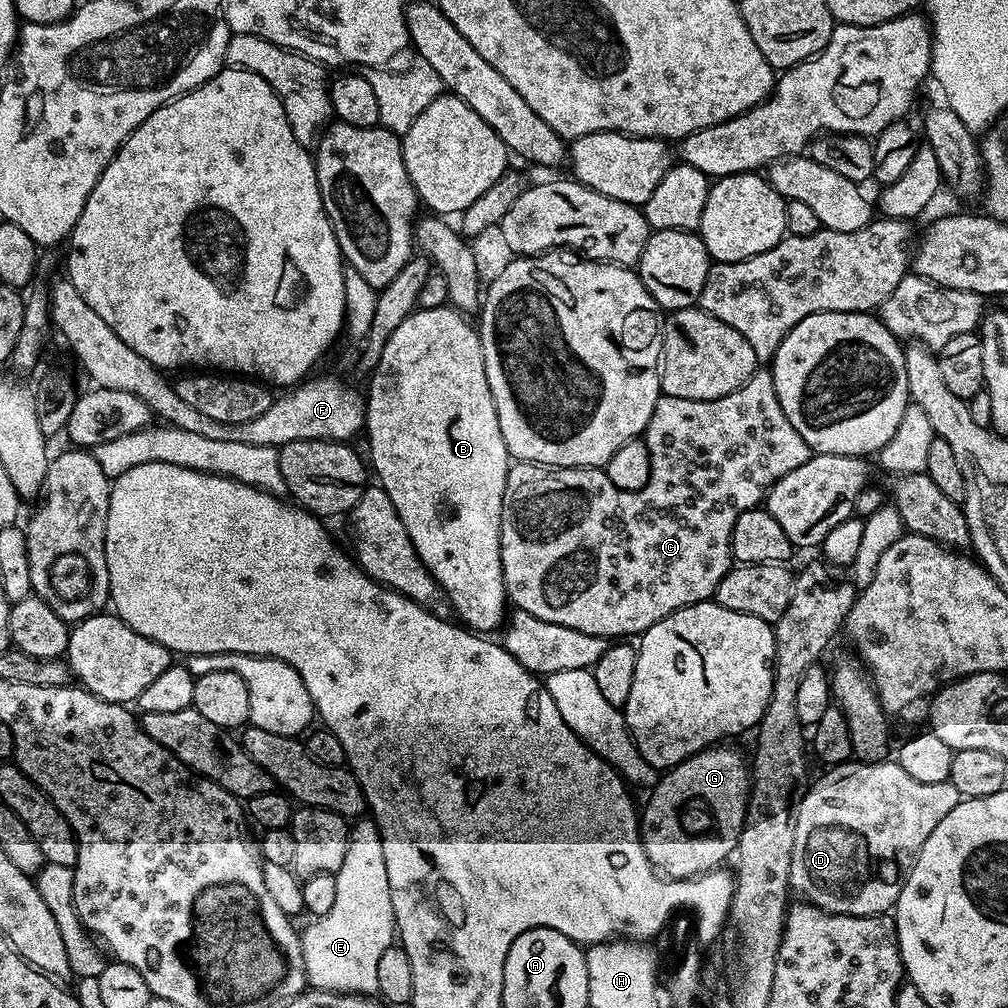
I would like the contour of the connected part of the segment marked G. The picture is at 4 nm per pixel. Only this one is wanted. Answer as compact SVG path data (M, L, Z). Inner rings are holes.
M713 746L703 749L684 760L675 768L667 769L657 779L656 787L647 793L648 801L639 813L640 838L644 842L646 858L665 878L691 880L721 867L724 859L736 850L740 832L744 829L744 815L748 813L750 795L750 768L732 748ZM691 800L708 807L712 815L712 828L704 836L684 832L684 820L680 811Z

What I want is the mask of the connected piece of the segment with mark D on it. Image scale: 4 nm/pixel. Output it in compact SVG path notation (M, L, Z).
M849 762L827 769L828 772L796 804L794 854L790 858L789 889L797 897L823 912L847 916L879 916L895 909L896 899L908 871L934 826L958 806L962 797L948 782L918 782L895 762L865 764Z

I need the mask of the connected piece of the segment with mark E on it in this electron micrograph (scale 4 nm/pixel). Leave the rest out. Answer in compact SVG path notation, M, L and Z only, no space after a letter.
M360 818L355 821L354 835L349 839L346 858L335 877L338 895L334 898L334 906L330 906L324 916L308 922L312 924L306 925L300 932L308 983L321 992L354 992L358 996L372 996L378 993L378 962L382 954L393 947L398 936L394 906L390 902L390 882L386 878L386 858L382 854L382 842L376 831L375 820Z

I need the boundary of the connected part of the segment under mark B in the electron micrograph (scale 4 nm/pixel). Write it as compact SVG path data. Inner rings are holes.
M451 306L442 308L420 308L415 312L411 312L406 318L406 322L402 322L402 326L398 326L398 330L394 330L394 334L390 334L390 342L386 342L386 350L382 350L382 358L378 362L376 371L371 373L368 384L368 392L366 391L366 437L368 436L368 448L372 451L372 460L370 456L370 468L378 479L379 487L386 490L386 494L390 494L390 502L394 502L394 510L398 510L398 518L402 518L402 526L406 526L406 534L410 534L410 542L414 542L414 550L418 550L418 558L426 566L426 570L430 570L430 574L435 578L436 584L440 587L441 593L446 597L451 611L457 612L459 623L463 627L477 634L492 634L492 631L499 629L506 620L506 609L509 607L508 591L504 589L504 575L502 574L502 562L500 561L500 519L502 518L502 506L504 505L504 491L506 490L506 478L508 477L508 469L510 467L510 457L508 455L508 447L502 438L502 430L498 426L498 414L494 406L494 398L490 394L490 386L486 382L486 370L484 369L484 355L482 354L482 342L480 341L480 333L477 325L472 324L467 315L463 312L457 312Z

